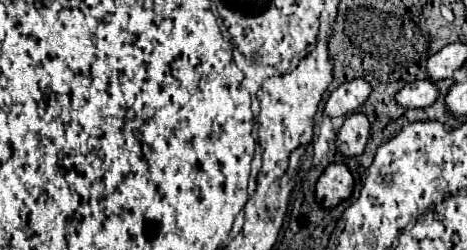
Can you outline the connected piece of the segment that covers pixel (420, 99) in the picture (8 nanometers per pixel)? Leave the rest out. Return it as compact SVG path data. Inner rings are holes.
M415 81L405 85L397 95L395 101L405 109L425 109L433 105L437 99L437 89L431 81Z

